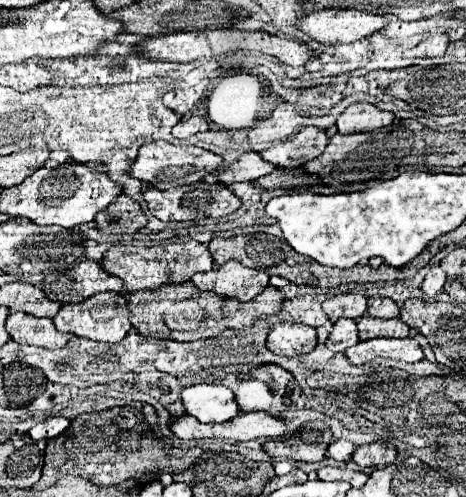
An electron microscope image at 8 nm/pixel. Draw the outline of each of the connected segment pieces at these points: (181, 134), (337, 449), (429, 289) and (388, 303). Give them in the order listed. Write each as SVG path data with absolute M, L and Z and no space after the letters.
M190 116L190 118L182 118L174 128L172 128L172 134L180 140L186 140L190 138L192 134L198 134L198 132L204 132L208 130L208 122L206 118L202 116Z
M336 440L328 446L328 456L334 460L350 460L354 452L354 444L348 440Z
M430 266L424 282L422 282L422 292L428 296L428 298L434 298L442 288L444 288L444 282L446 282L446 274L440 266Z
M374 296L374 298L368 298L368 314L374 316L374 318L388 320L388 318L398 318L400 316L400 308L390 298Z

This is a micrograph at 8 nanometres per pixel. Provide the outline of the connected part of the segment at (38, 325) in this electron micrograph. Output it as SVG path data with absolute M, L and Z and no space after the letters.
M10 312L6 320L6 332L18 344L40 348L62 348L70 340L70 334L58 332L52 318L34 318L22 312Z

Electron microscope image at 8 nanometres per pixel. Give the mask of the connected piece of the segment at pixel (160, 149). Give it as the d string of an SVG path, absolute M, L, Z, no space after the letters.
M150 142L150 144L144 144L134 160L134 164L130 166L128 174L136 180L142 180L142 182L148 182L150 186L158 188L158 190L168 190L168 188L176 188L176 186L182 186L182 184L192 184L192 182L198 182L202 180L206 174L212 174L216 172L216 168L222 164L222 158L204 150L204 148L198 148L198 146L174 146L174 144L168 144L168 142Z

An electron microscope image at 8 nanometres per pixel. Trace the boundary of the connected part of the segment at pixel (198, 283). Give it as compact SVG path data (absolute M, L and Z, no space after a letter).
M226 262L190 278L198 290L210 290L220 298L234 298L238 302L256 298L268 286L268 280L270 276L264 270L252 270L240 262Z

